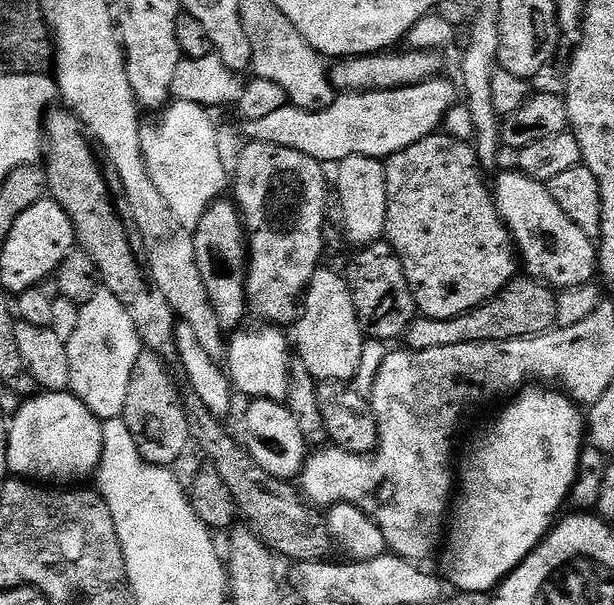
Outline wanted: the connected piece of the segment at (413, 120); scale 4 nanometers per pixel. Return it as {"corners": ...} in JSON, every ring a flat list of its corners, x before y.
{"corners":[[445,79,423,81,401,89,371,89,365,93,340,93,326,110,302,110,285,103,281,109,262,119,244,121,248,141,274,143,310,155,321,163,339,163,347,157,379,157,387,159,398,151,406,151,414,143,437,132,444,116,456,105,458,89]]}

